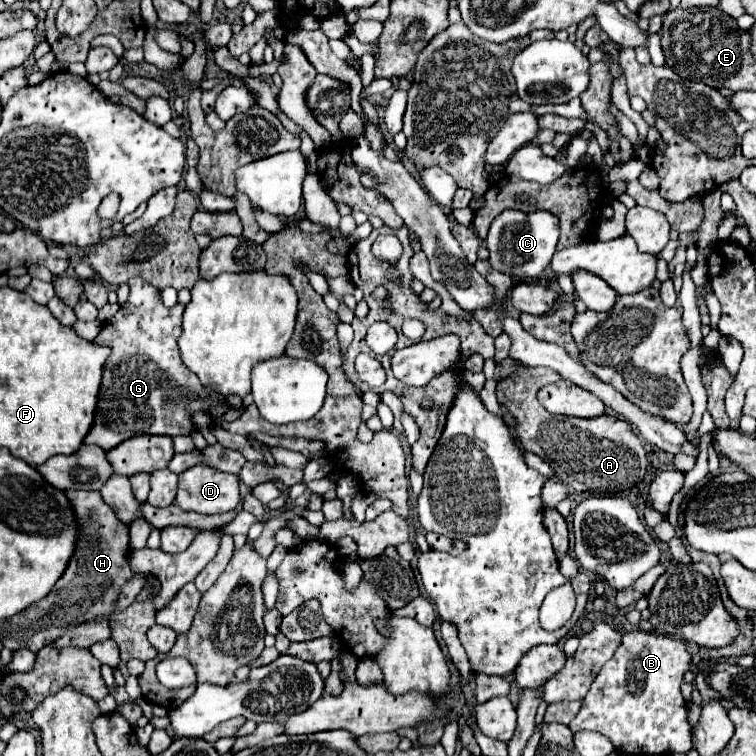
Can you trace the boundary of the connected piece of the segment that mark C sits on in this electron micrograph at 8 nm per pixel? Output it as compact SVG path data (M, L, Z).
M505 211L505 213L501 213L501 217L497 217L497 221L493 221L489 235L487 235L491 267L501 273L507 273L515 279L537 277L549 267L557 241L559 241L559 221L557 221L557 217L553 217L553 213Z

